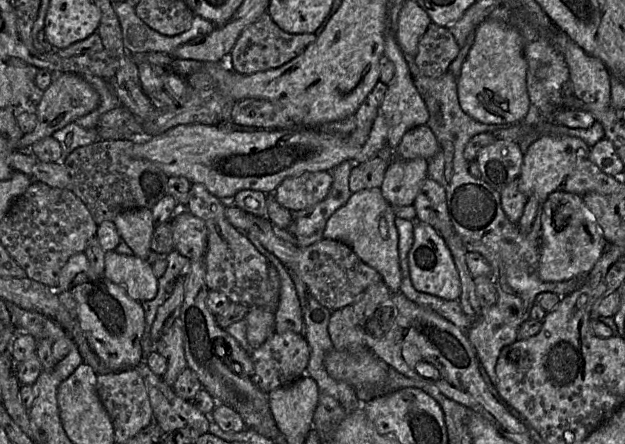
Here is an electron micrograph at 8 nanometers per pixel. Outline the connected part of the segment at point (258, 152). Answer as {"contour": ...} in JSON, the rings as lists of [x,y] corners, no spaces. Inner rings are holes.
{"contour":[[[379,112],[365,144],[353,146],[348,136],[302,129],[259,129],[234,131],[225,124],[179,125],[162,134],[134,141],[132,154],[157,164],[168,176],[183,176],[191,183],[202,184],[223,202],[230,201],[241,190],[272,194],[286,178],[303,172],[331,171],[344,161],[361,163],[373,157],[388,144],[389,127]]]}

